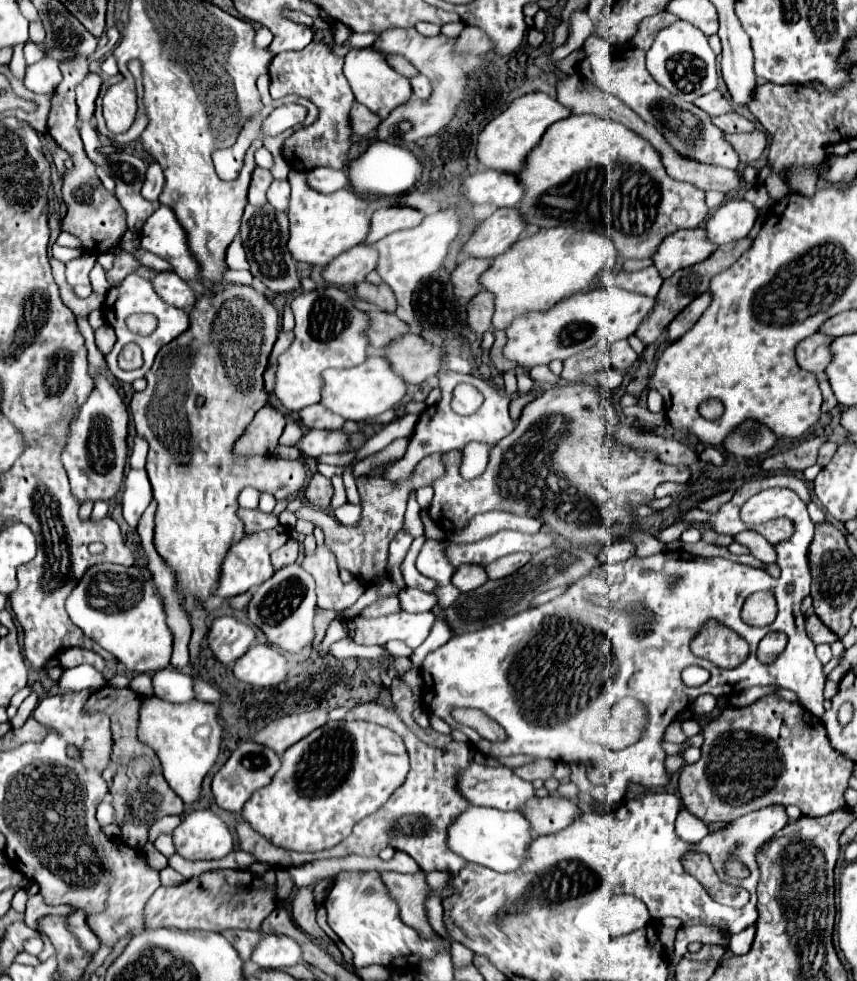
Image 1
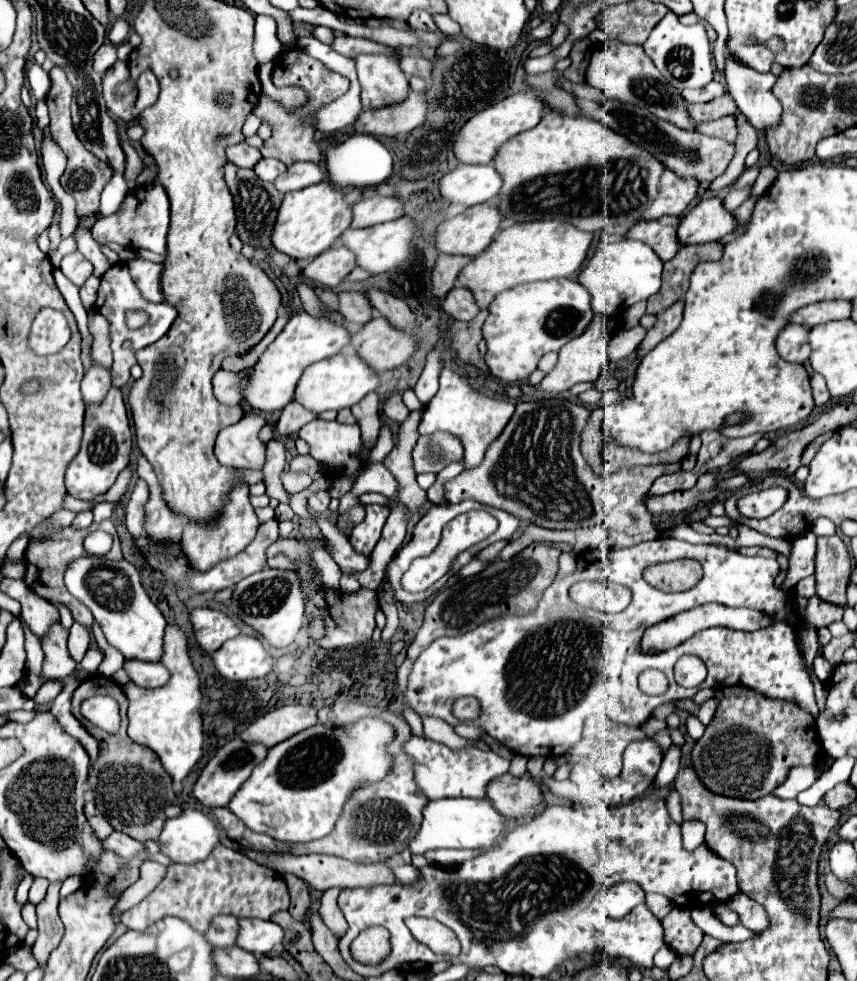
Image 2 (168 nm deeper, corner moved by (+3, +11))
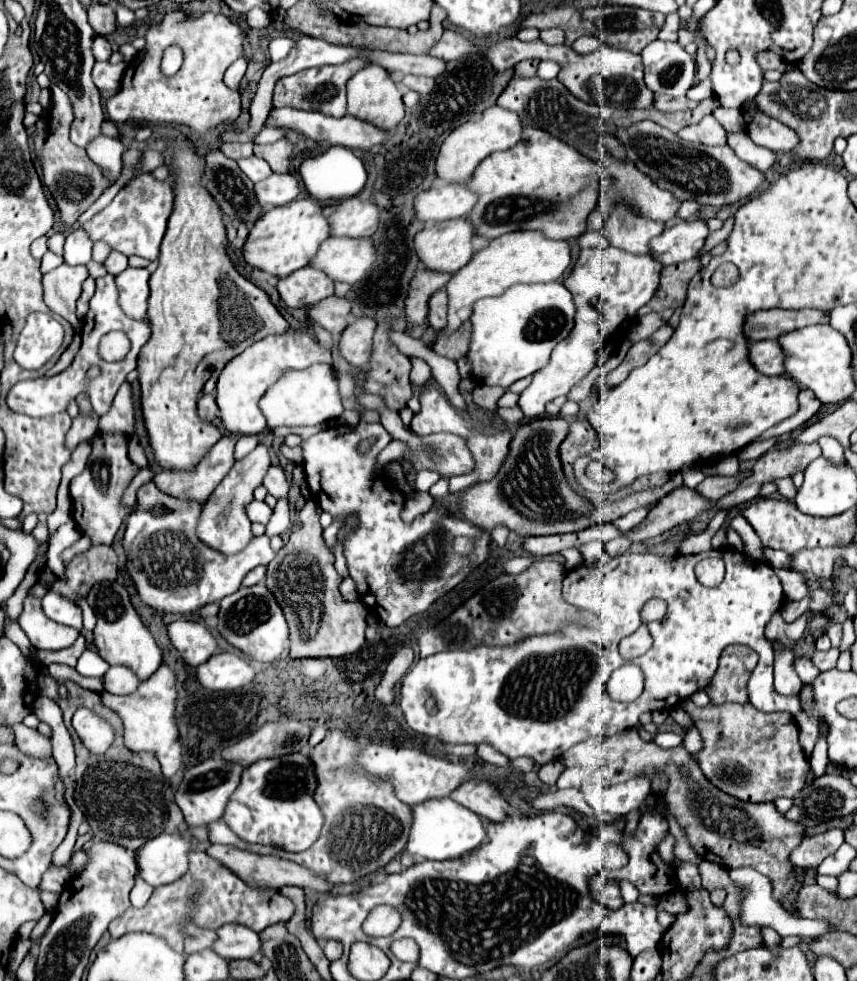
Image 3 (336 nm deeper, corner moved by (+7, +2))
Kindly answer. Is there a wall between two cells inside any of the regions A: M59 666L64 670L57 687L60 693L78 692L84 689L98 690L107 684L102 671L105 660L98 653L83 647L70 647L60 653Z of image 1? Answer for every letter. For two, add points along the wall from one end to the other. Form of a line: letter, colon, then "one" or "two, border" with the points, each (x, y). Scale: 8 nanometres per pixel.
A: two, border (64, 669), (86, 663), (101, 672)

